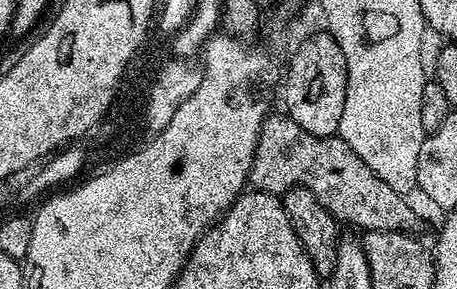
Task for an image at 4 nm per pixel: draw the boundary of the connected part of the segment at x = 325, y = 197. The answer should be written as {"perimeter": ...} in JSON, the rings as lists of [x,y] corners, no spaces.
{"perimeter":[[[268,113],[257,140],[257,148],[253,156],[248,183],[256,190],[264,190],[266,194],[281,196],[289,188],[304,186],[321,200],[321,204],[341,224],[347,222],[356,226],[359,232],[369,230],[402,230],[414,231],[419,218],[415,210],[406,202],[404,195],[398,190],[389,188],[379,174],[374,174],[369,164],[345,144],[338,136],[322,138],[313,136],[313,132],[305,132],[301,124],[297,124],[286,113]]]}

